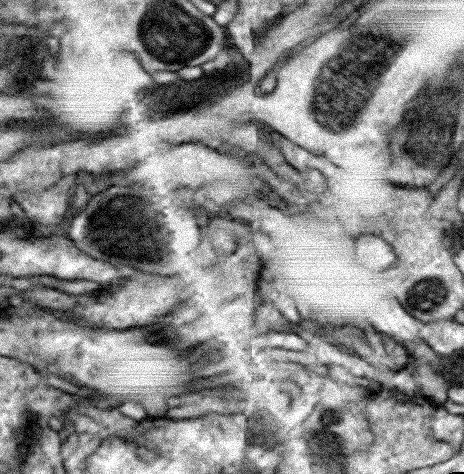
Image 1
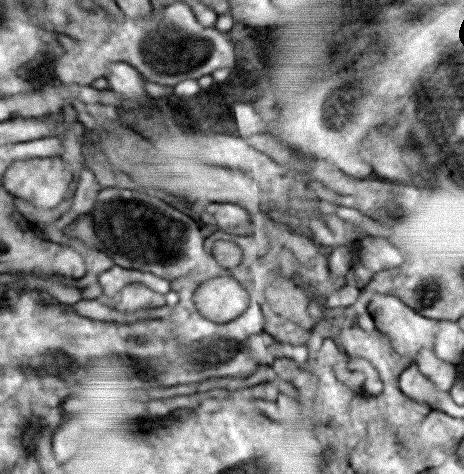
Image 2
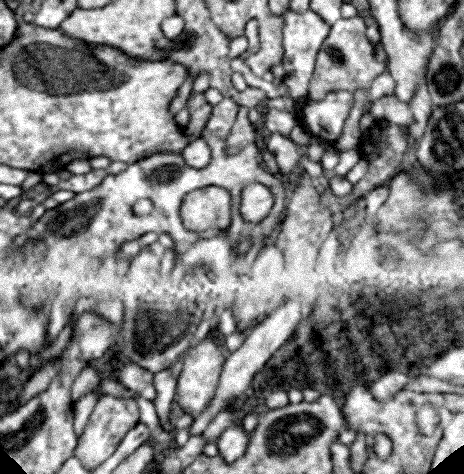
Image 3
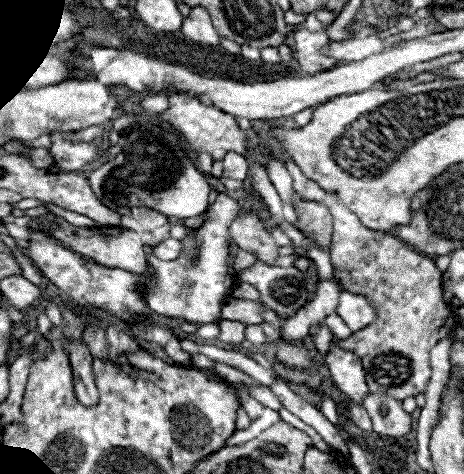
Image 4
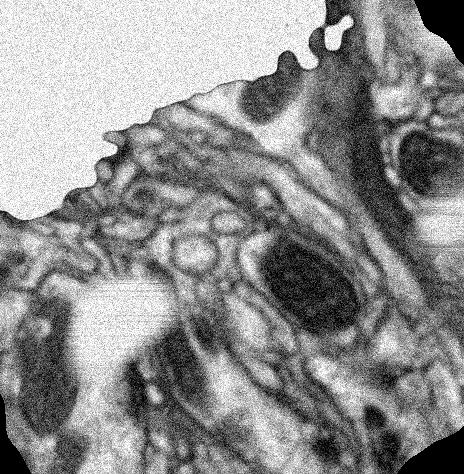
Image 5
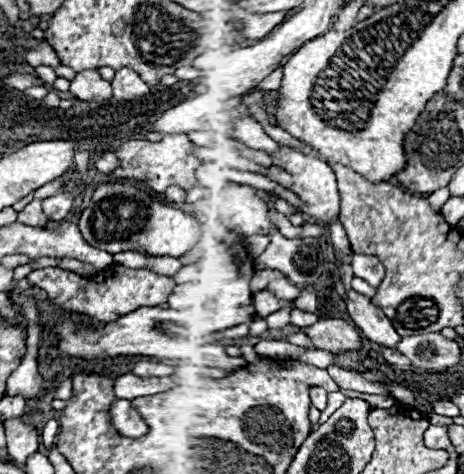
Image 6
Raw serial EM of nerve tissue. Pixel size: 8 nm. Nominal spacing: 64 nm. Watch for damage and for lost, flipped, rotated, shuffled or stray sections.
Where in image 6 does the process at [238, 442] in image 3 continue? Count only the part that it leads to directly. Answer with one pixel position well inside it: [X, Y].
[127, 85]

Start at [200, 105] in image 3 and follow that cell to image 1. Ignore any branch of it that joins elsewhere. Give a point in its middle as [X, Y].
[288, 372]

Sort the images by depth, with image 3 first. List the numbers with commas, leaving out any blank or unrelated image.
3, 2, 5, 1, 4, 6

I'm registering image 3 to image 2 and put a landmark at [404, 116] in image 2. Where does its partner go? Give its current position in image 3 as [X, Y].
[443, 214]

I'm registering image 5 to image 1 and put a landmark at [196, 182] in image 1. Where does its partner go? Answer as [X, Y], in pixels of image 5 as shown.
[288, 208]

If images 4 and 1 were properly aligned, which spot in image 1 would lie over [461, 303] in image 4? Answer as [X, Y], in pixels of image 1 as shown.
[463, 216]

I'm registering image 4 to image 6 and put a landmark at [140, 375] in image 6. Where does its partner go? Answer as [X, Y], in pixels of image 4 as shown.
[113, 334]

